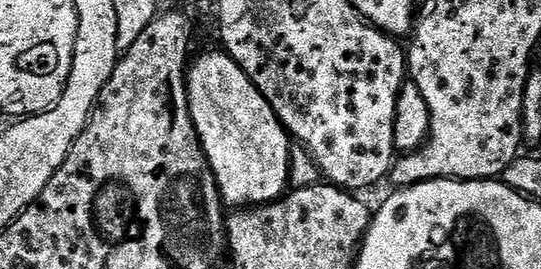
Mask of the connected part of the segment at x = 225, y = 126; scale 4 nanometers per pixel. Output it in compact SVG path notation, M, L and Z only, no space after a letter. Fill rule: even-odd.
M221 49L210 50L198 59L189 63L186 71L186 95L188 108L192 116L192 124L198 133L198 142L210 165L210 171L218 185L218 193L223 203L230 208L249 208L264 206L276 202L287 193L290 181L290 156L292 139L282 127L272 104L264 100L264 96L252 84L252 80L232 60L230 55Z

